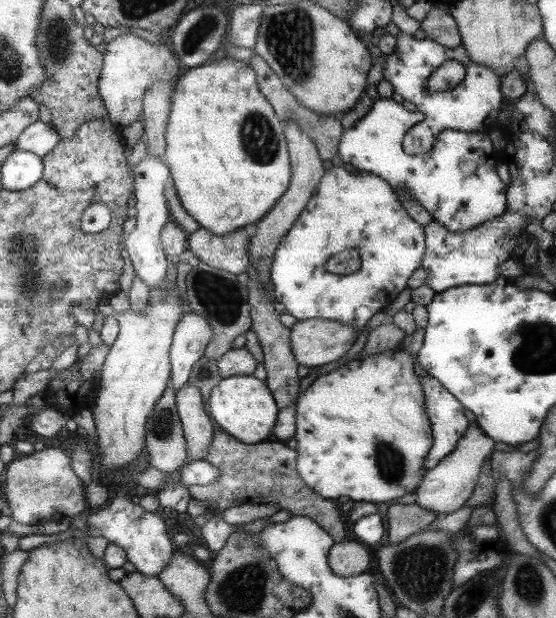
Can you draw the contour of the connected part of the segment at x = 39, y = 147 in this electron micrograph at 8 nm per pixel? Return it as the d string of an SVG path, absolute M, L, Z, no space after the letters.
M42 120L37 121L25 131L24 135L18 140L17 149L37 153L45 158L53 152L62 136L54 127L54 123L44 123Z

